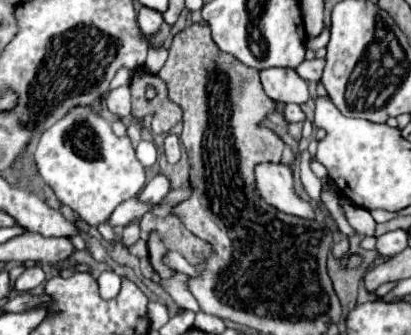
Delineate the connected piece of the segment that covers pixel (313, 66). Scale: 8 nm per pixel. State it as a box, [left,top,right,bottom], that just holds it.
[294,59,324,81]

